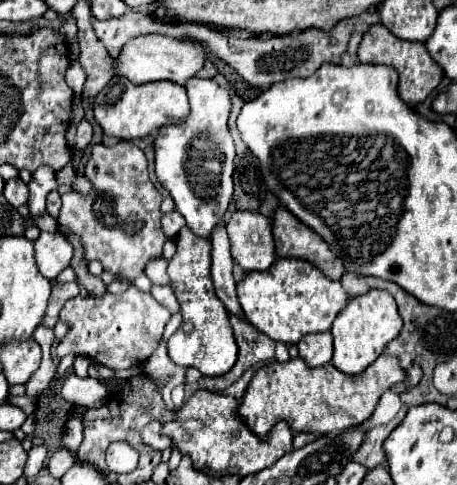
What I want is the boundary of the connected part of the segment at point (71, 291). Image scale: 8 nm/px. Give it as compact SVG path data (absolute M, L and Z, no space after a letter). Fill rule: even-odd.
M71 281L71 283L55 283L55 285L53 285L51 299L49 299L47 315L45 315L45 319L43 319L43 325L49 327L49 329L53 329L55 323L57 323L57 319L59 319L59 311L61 311L61 307L63 307L65 299L75 297L75 295L79 295L79 287L77 287L75 281Z

